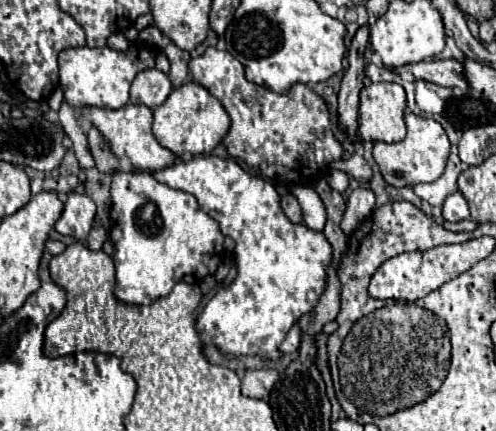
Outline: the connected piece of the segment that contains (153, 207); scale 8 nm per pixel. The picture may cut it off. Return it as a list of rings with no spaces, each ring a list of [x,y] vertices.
[[[114,173],[110,185],[110,241],[114,245],[116,265],[116,289],[114,297],[128,305],[150,305],[160,297],[166,297],[180,281],[198,283],[206,275],[216,273],[224,257],[224,235],[218,223],[204,211],[200,211],[194,195],[178,189],[170,189],[158,183],[146,173]]]

